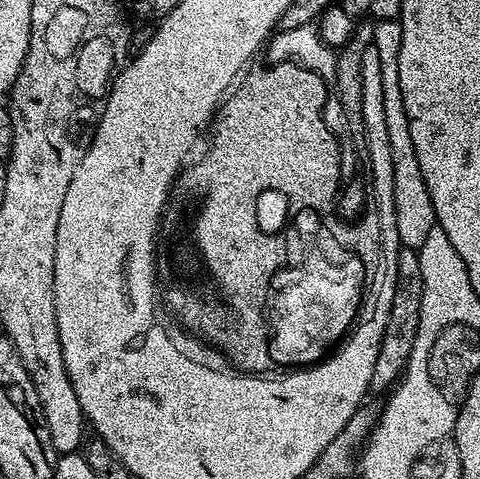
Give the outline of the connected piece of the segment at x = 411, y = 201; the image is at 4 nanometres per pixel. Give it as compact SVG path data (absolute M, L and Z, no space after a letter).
M381 19L373 29L371 44L379 50L379 71L383 75L383 115L387 118L387 139L391 142L391 167L395 170L395 231L399 231L402 246L421 249L427 235L438 228L435 203L431 203L431 191L423 183L423 171L419 171L419 155L415 155L415 143L411 143L411 127L407 123L407 111L403 107L403 91L399 91L399 47L403 43L403 27L400 20Z

